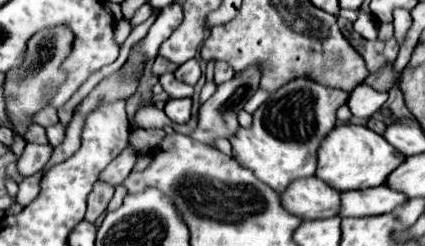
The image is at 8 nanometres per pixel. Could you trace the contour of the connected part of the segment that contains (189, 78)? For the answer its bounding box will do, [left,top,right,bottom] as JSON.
[174,59,202,85]

